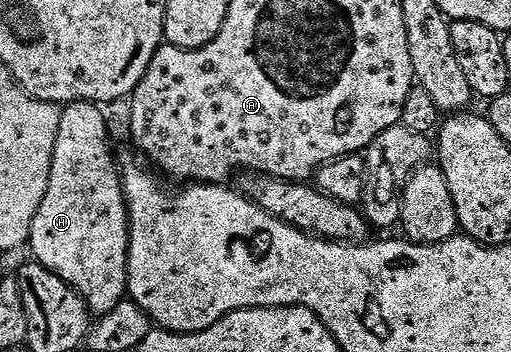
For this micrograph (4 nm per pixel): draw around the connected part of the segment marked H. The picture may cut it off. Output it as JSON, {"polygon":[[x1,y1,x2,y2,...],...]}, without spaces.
{"polygon":[[69,102,61,109,46,196,38,204,28,237,31,257,58,275,96,316,110,312,128,292,128,209,124,204,122,174,118,166,116,170,108,147,108,122,100,110,103,109,94,102]]}

